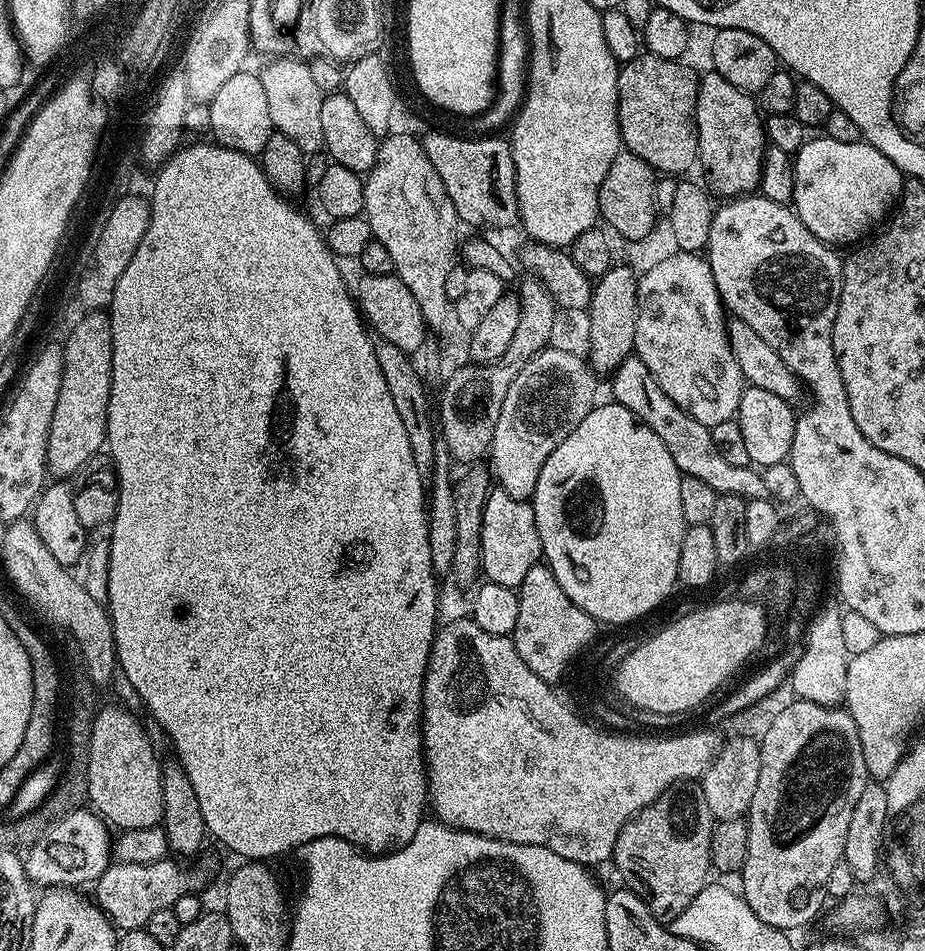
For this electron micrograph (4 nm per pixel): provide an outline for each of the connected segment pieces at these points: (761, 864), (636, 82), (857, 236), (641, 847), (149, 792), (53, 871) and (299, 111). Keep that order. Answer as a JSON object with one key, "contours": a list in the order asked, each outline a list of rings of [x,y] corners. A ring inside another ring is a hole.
{"contours":[[[[793,699],[793,704],[788,704],[772,721],[768,724],[768,729],[764,732],[764,737],[759,737],[760,746],[760,769],[758,770],[758,787],[754,790],[754,798],[750,802],[746,813],[748,822],[748,845],[746,846],[746,862],[742,869],[744,876],[744,888],[742,895],[745,902],[766,922],[775,928],[793,930],[792,928],[804,928],[820,912],[824,900],[828,896],[826,882],[830,879],[830,874],[834,871],[834,866],[842,863],[844,858],[844,847],[846,846],[846,830],[850,826],[850,818],[854,814],[854,806],[858,803],[858,797],[862,790],[870,783],[870,777],[866,770],[866,754],[862,752],[862,738],[858,738],[858,726],[854,726],[854,718],[848,712],[847,707],[837,706],[827,708],[814,702]]],[[[644,52],[628,64],[621,67],[619,74],[619,130],[623,147],[656,171],[665,175],[684,174],[692,164],[697,163],[697,124],[695,121],[697,106],[697,86],[699,73],[684,66],[679,60],[658,58]]],[[[817,136],[817,140],[806,139],[794,153],[796,169],[791,207],[806,230],[823,244],[852,246],[863,241],[873,231],[871,228],[893,211],[905,191],[906,177],[873,144],[834,142],[829,136]]],[[[681,782],[660,797],[650,806],[646,806],[622,826],[618,834],[618,842],[612,851],[611,863],[620,871],[623,887],[629,888],[646,902],[646,906],[654,914],[654,918],[663,922],[671,922],[694,902],[696,895],[709,883],[708,872],[713,871],[710,858],[710,838],[714,827],[714,818],[710,814],[710,806],[706,806],[704,791],[696,782]]],[[[104,708],[90,721],[92,737],[86,740],[88,750],[88,800],[91,807],[113,829],[155,828],[164,819],[162,806],[162,760],[156,757],[156,748],[146,729],[132,712],[124,708]]],[[[87,807],[66,814],[38,842],[27,849],[23,857],[24,872],[33,885],[41,889],[75,888],[91,885],[108,869],[114,856],[114,836],[109,825],[95,811]]],[[[276,58],[269,64],[272,64],[269,68],[259,69],[258,75],[270,102],[273,129],[286,134],[286,138],[294,141],[304,153],[319,153],[324,147],[322,102],[326,94],[313,81],[313,75],[303,59]]]]}

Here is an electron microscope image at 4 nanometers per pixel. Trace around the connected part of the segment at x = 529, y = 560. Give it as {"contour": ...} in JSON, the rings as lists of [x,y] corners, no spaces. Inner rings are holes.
{"contour":[[[499,486],[489,491],[482,514],[482,534],[480,535],[480,567],[489,581],[512,589],[519,589],[522,578],[542,560],[540,535],[531,503],[518,498],[510,498],[506,490]]]}

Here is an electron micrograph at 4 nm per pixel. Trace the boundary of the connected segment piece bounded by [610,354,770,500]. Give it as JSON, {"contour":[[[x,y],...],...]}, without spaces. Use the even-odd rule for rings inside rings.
{"contour":[[[634,354],[625,358],[615,372],[611,373],[610,380],[611,399],[626,406],[630,414],[637,416],[646,426],[650,426],[650,430],[654,430],[654,434],[658,434],[658,438],[662,438],[662,446],[670,450],[670,458],[674,458],[674,466],[678,466],[681,474],[706,482],[710,490],[721,496],[743,496],[748,500],[769,499],[768,484],[764,481],[765,473],[752,466],[734,466],[724,461],[722,454],[718,454],[718,449],[714,447],[711,427],[698,422],[690,414],[686,414],[686,410],[679,408],[670,394],[666,394],[666,390],[658,386],[654,374],[650,374],[650,369],[646,362],[642,362],[642,358]]]}

